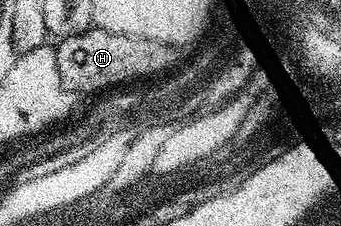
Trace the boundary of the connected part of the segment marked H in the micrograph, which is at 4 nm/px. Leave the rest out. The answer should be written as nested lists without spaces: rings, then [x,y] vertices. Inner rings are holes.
[[[96,28],[62,38],[56,45],[55,53],[62,84],[70,90],[87,94],[105,92],[103,90],[108,86],[121,88],[126,85],[124,82],[133,82],[136,78],[149,78],[152,74],[163,73],[164,70],[172,71],[179,54],[176,46]]]

